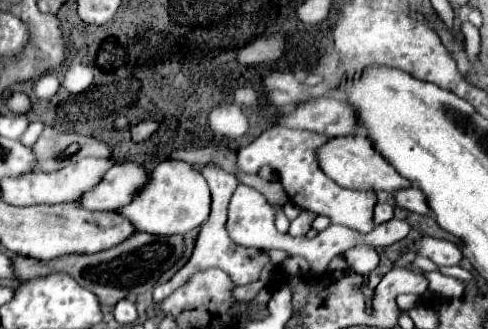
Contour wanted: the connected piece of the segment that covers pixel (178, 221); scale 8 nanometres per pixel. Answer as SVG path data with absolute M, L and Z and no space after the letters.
M163 160L159 166L155 166L151 184L147 184L147 188L135 196L135 202L131 202L127 208L121 208L119 212L123 212L139 232L157 236L187 234L209 218L211 192L203 174L193 170L189 162Z

